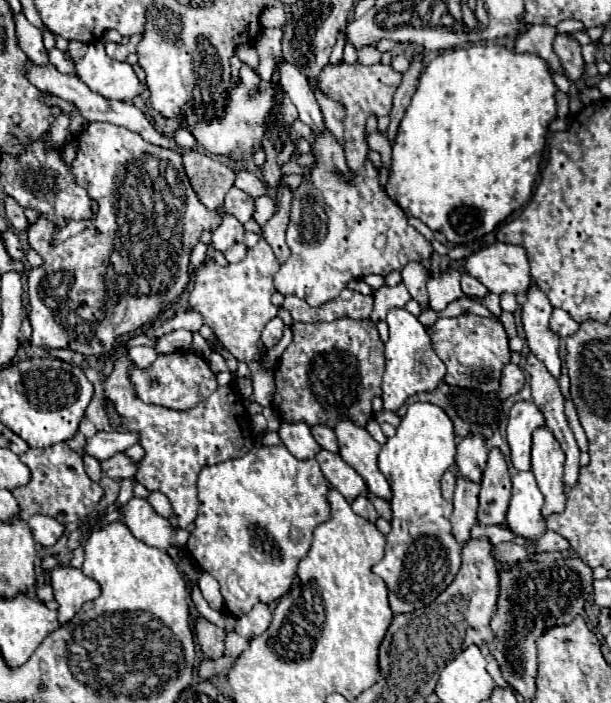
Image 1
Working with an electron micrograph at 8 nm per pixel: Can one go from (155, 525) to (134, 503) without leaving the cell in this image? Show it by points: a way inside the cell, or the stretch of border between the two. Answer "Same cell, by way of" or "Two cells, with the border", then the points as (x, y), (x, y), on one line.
Same cell, by way of (140, 529)

